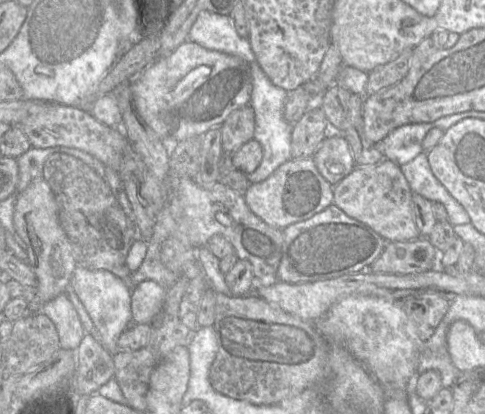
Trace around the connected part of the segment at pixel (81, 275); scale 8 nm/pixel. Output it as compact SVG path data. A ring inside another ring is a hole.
M76 266L69 284L90 316L102 338L102 346L111 354L117 349L120 335L133 324L131 313L131 289L107 270L89 270Z

